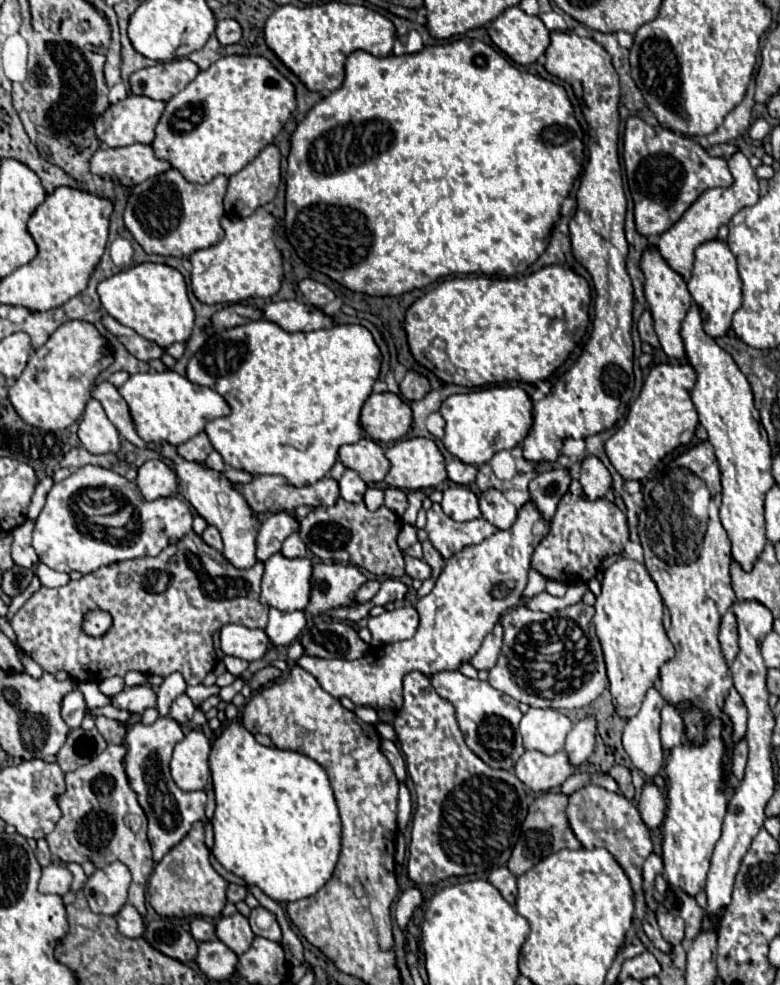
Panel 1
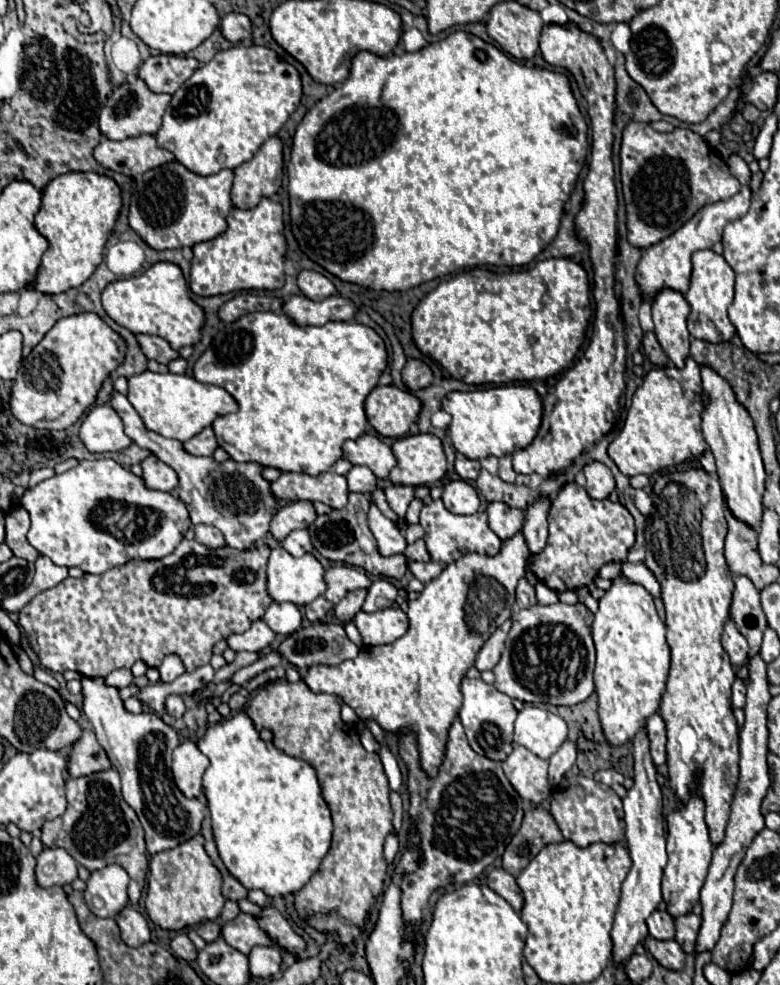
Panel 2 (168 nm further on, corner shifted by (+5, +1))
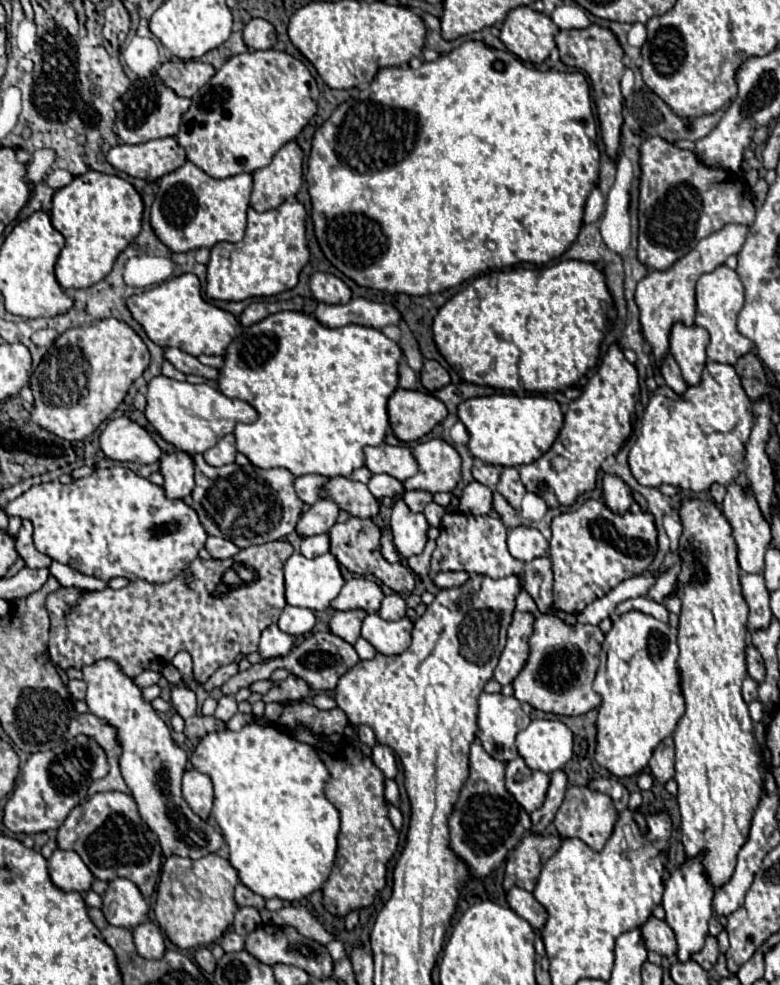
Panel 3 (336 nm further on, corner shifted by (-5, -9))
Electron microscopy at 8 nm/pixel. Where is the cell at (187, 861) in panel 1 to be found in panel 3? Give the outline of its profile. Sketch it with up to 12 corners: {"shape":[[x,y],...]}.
{"shape":[[218,854],[162,864],[154,914],[184,950],[232,926],[236,870]]}

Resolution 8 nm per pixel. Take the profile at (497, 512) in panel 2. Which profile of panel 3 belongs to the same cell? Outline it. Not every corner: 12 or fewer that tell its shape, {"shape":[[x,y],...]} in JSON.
{"shape":[[538,528],[508,530],[508,550],[530,562],[548,554],[548,540]]}

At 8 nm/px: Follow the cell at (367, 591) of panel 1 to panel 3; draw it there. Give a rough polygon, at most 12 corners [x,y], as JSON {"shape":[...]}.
{"shape":[[366,610],[334,612],[330,630],[354,644]]}

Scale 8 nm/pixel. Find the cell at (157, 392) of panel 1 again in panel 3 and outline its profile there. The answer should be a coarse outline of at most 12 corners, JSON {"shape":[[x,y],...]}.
{"shape":[[156,376],[144,416],[166,442],[204,454],[258,418],[208,384]]}

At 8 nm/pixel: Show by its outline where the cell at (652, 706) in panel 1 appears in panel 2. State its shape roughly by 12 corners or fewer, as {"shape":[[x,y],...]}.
{"shape":[[646,732],[624,802],[632,868],[610,938],[624,964],[648,936],[666,864],[662,794]]}

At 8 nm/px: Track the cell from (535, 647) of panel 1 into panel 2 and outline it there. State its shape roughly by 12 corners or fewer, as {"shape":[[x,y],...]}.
{"shape":[[584,604],[512,616],[494,686],[532,704],[594,692]]}

